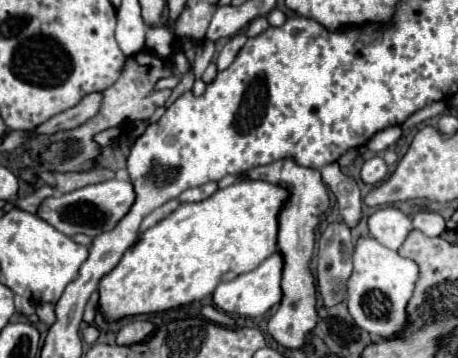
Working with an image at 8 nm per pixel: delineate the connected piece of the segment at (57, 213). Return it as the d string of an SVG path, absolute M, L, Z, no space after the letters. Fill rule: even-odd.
M118 177L103 181L103 183L95 183L95 185L87 185L81 187L77 191L65 193L65 195L55 195L49 197L41 203L39 207L39 217L45 219L49 225L53 225L57 231L65 233L65 235L75 235L75 233L85 233L89 237L97 237L101 233L111 231L127 213L129 207L135 203L135 191L133 191L133 183L130 180L118 180Z

